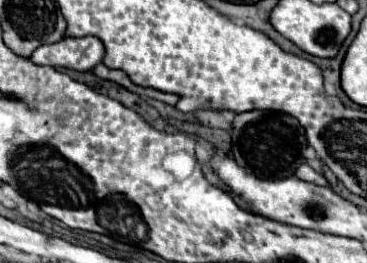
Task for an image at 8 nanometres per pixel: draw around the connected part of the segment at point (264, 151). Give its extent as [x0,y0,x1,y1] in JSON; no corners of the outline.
[231,110,307,180]

